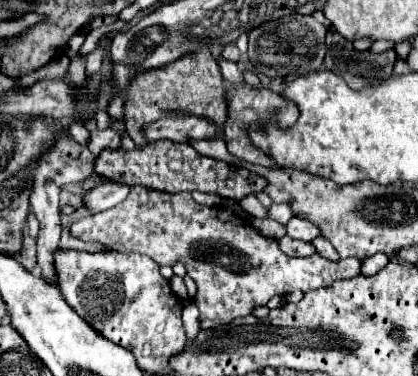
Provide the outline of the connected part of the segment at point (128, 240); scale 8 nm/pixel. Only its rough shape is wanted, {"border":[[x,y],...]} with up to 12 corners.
{"border":[[132,186],[86,242],[182,262],[206,330],[360,274],[290,258],[226,206]]}

